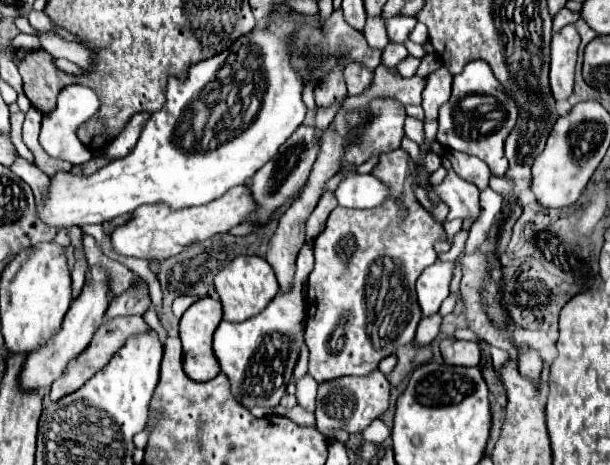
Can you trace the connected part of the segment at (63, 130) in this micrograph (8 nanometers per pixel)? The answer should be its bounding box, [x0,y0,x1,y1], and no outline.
[40,84,100,164]

